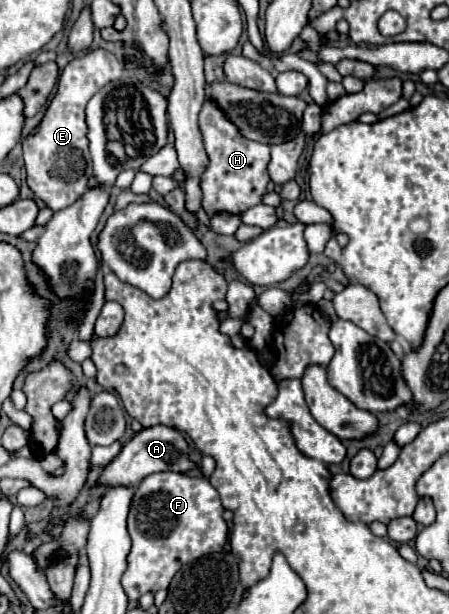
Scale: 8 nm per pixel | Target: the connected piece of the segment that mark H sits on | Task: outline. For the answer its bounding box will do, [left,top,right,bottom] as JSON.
[199,101,269,217]

